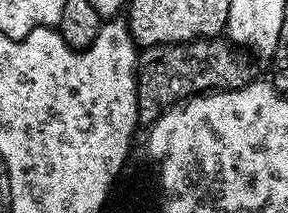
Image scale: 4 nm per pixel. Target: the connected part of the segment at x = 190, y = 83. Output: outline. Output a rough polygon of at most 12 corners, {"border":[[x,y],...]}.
{"border":[[224,36],[138,54],[137,119],[253,81]]}

